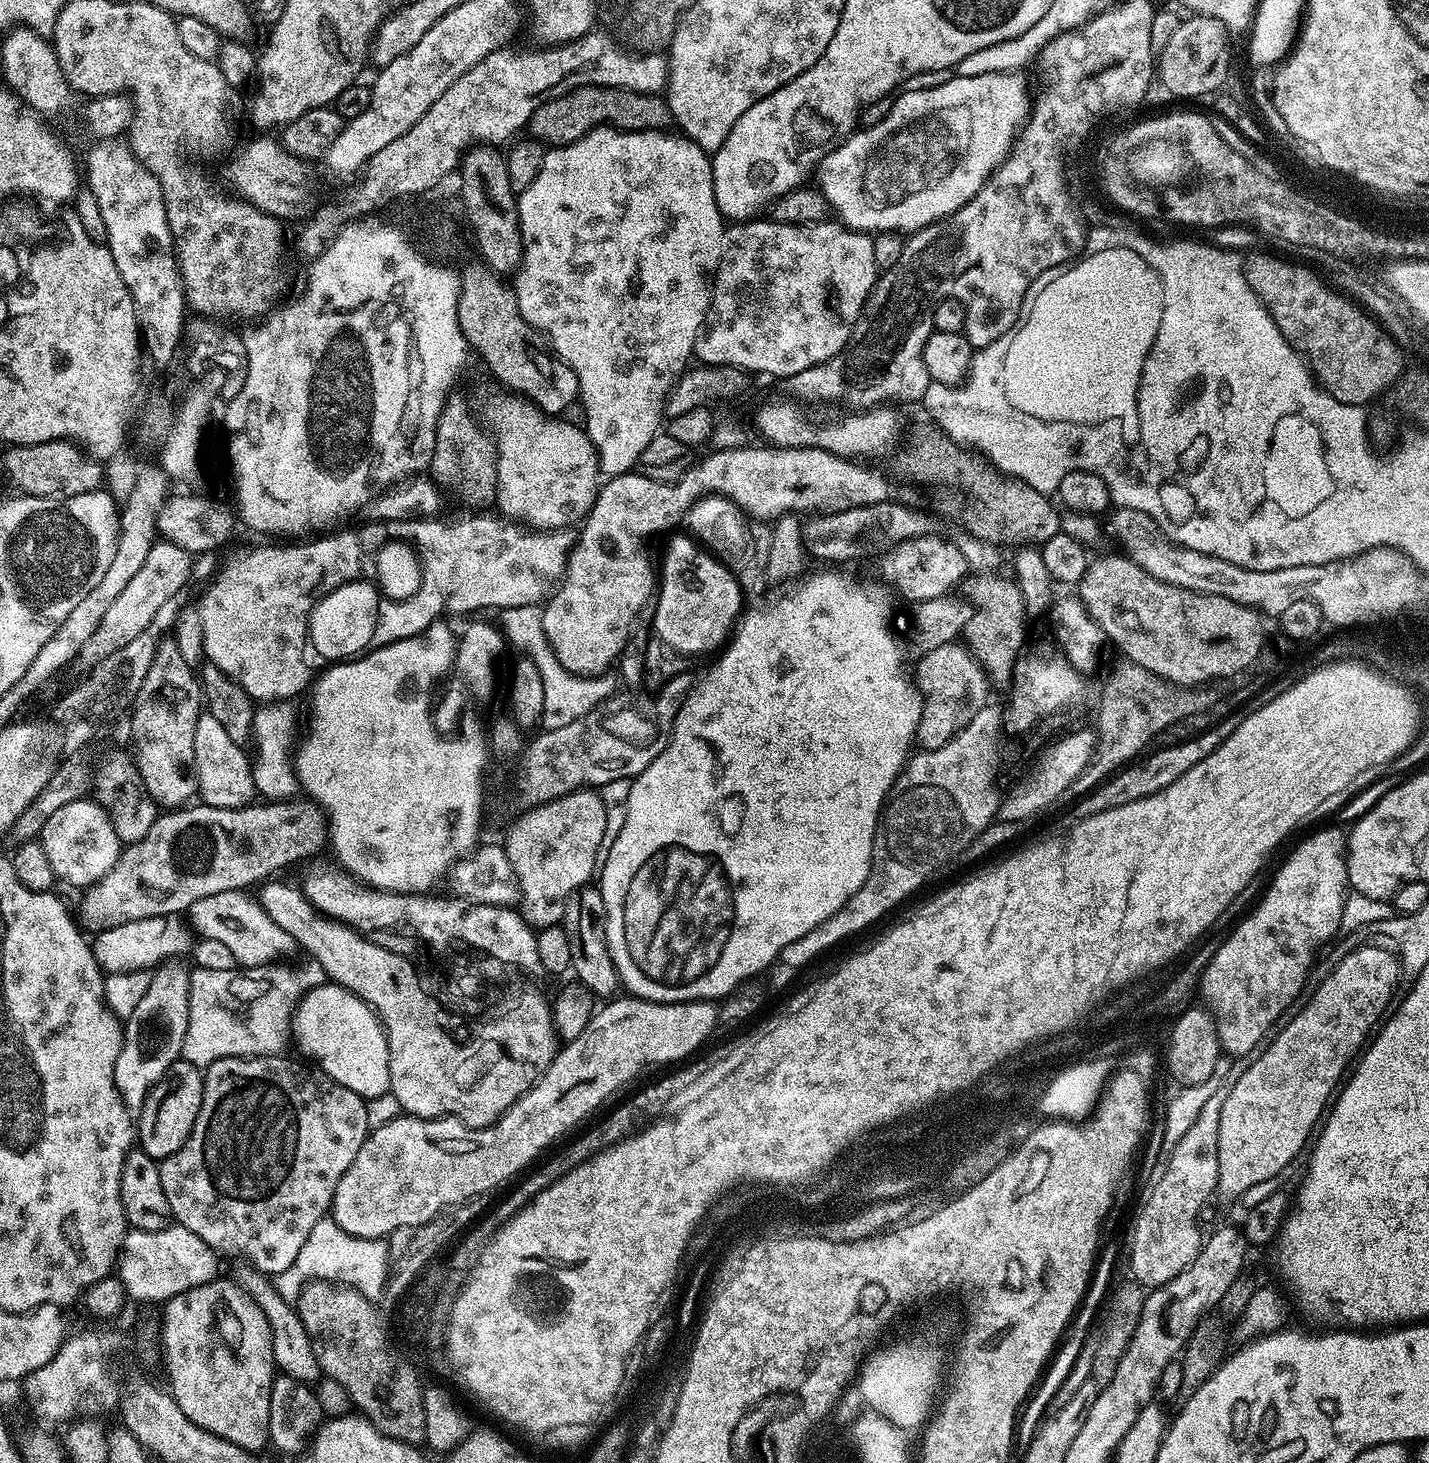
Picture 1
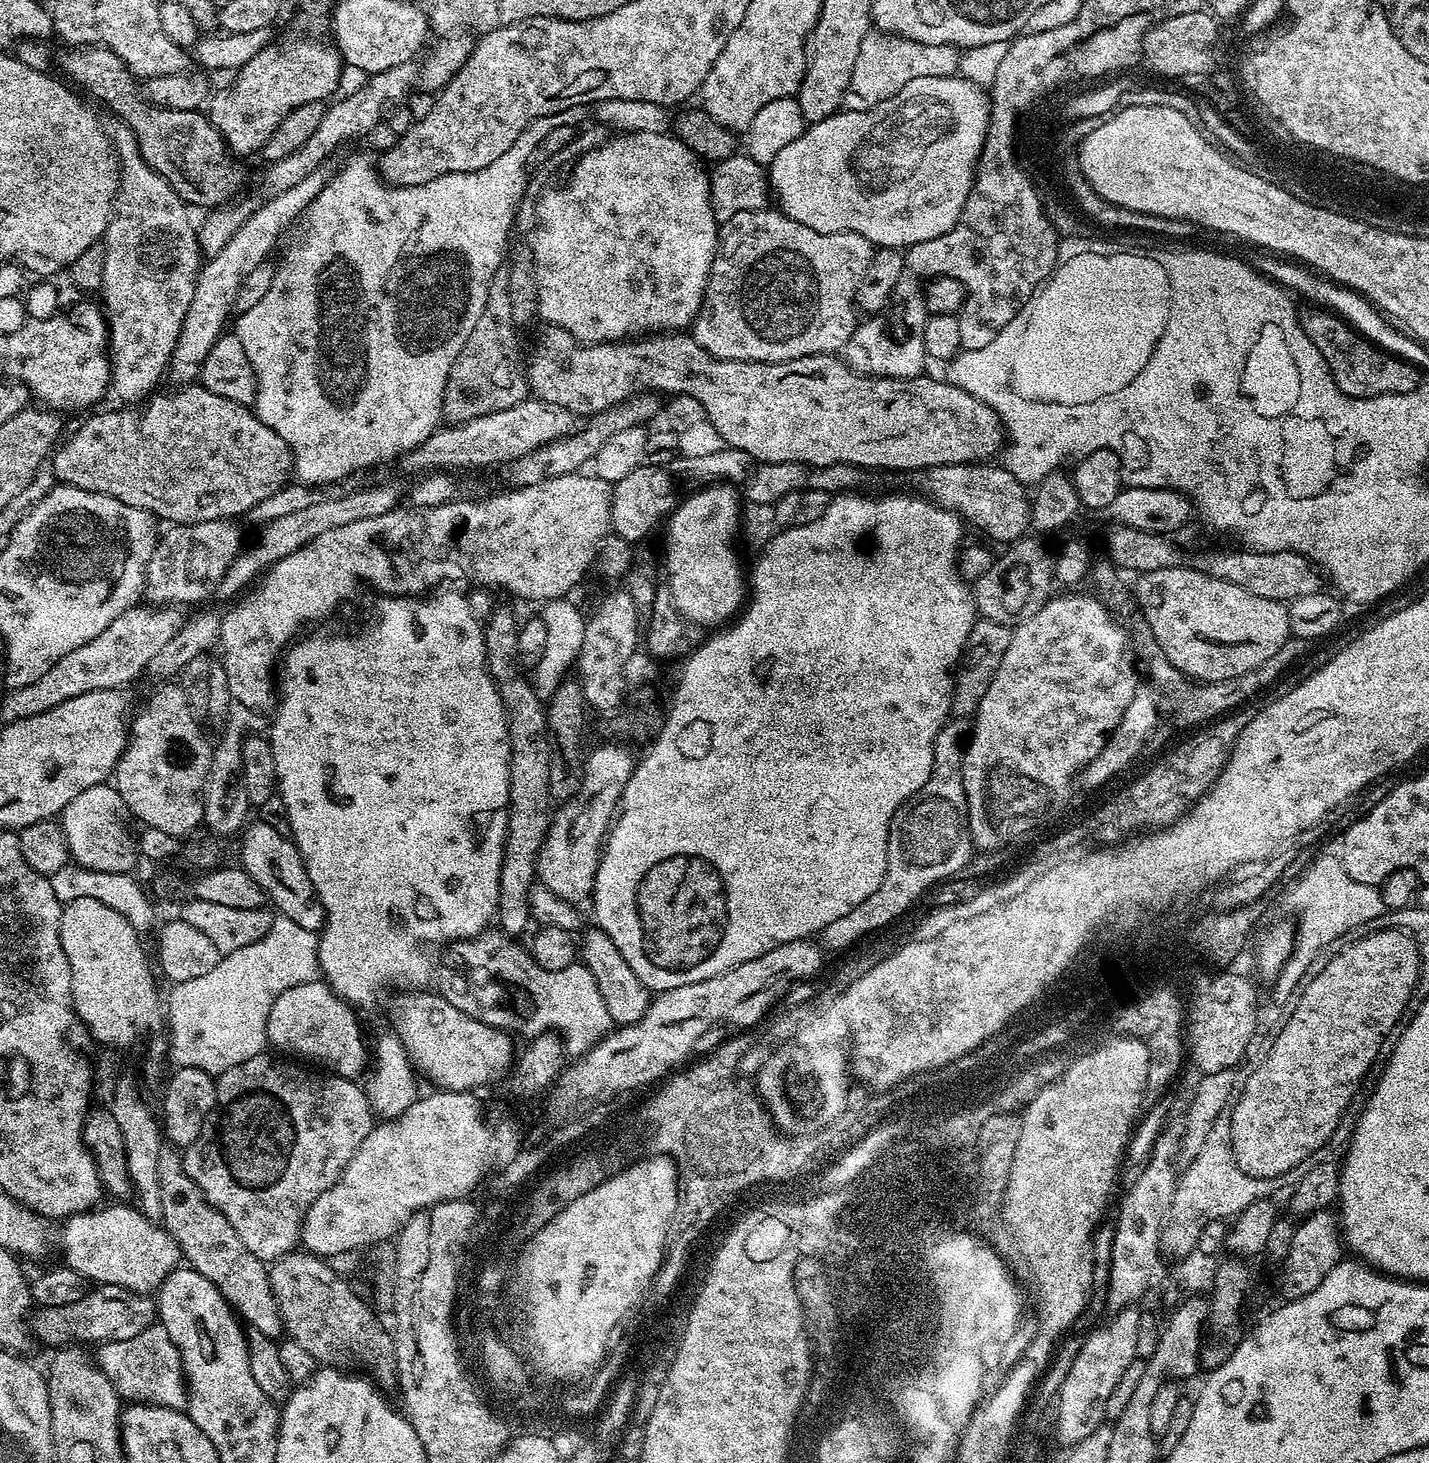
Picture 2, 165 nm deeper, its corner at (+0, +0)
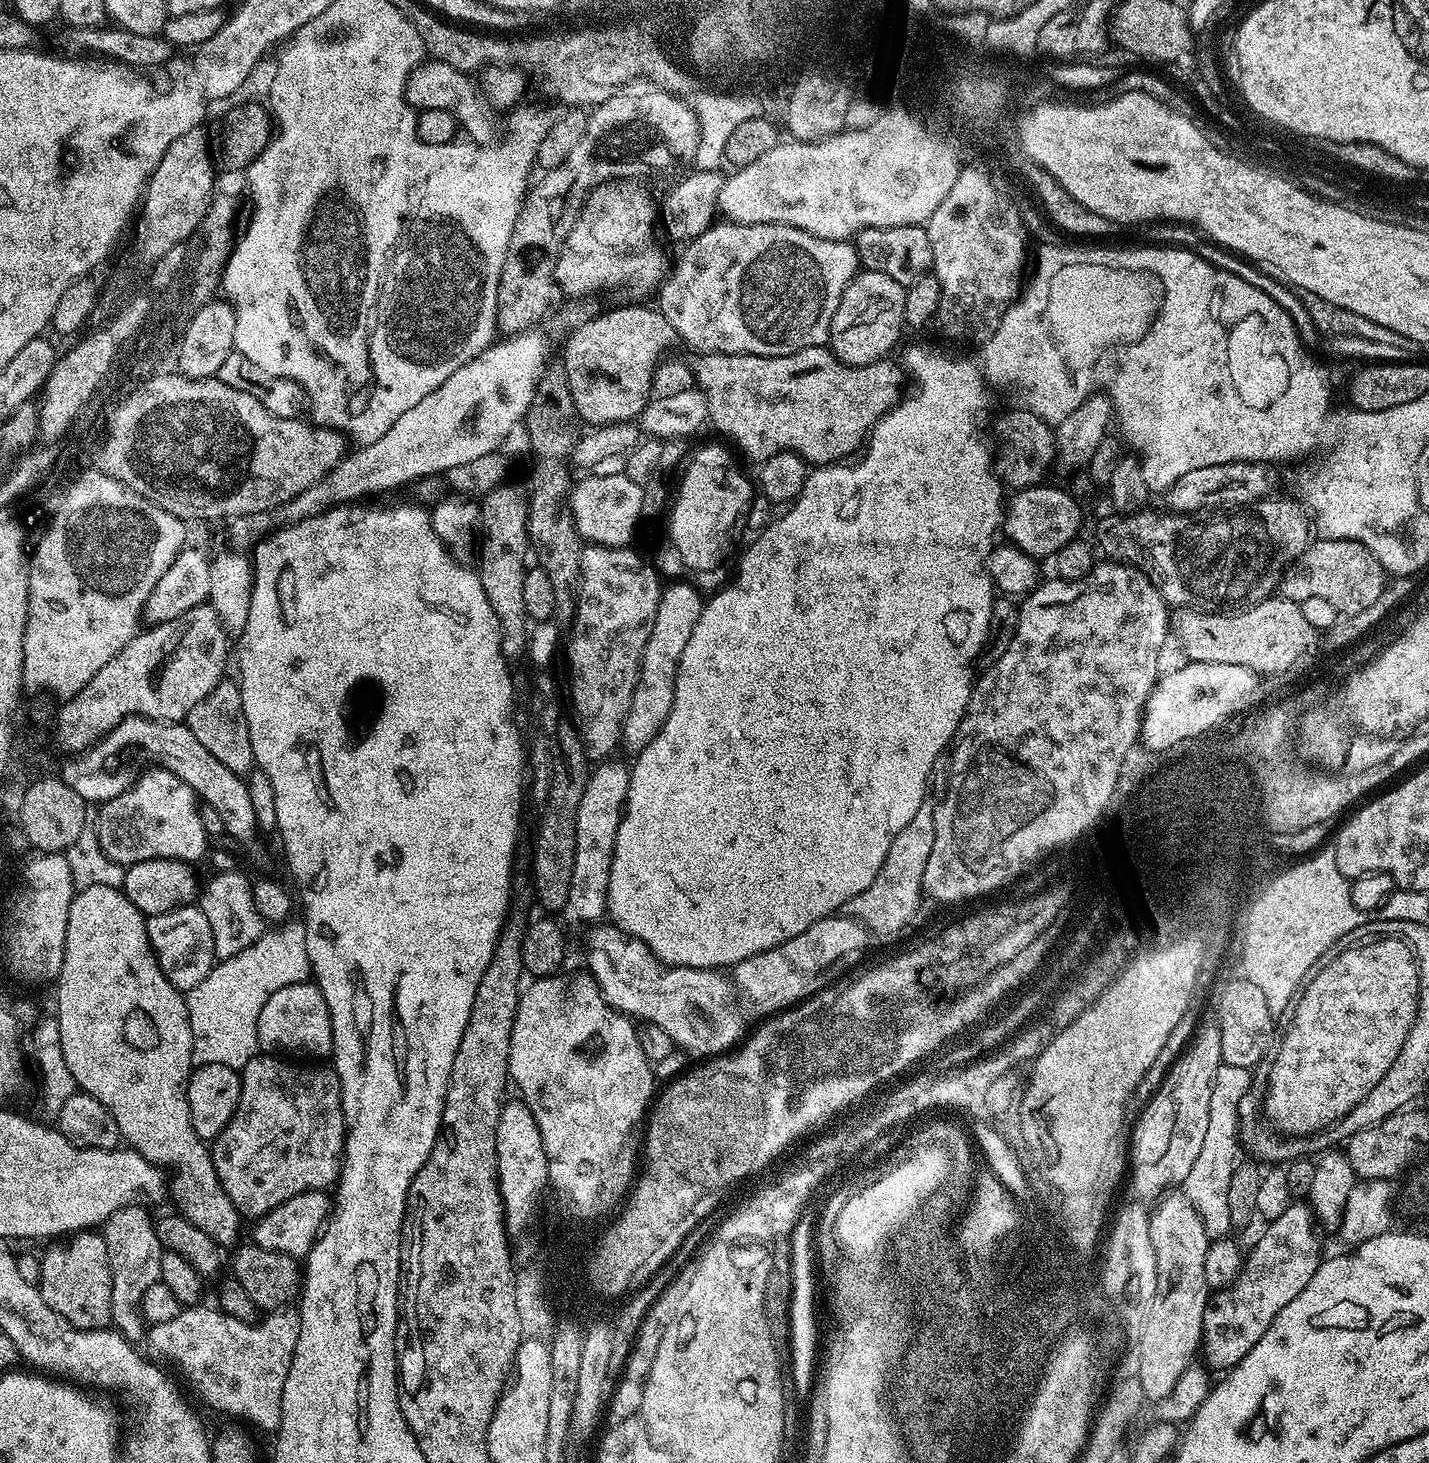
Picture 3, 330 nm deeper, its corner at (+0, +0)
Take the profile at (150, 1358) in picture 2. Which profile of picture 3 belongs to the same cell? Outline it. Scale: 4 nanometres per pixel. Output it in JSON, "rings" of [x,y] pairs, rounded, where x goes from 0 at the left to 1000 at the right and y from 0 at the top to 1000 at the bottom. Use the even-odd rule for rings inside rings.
{"rings":[[[151,893],[143,893],[127,893],[126,897],[119,901],[119,904],[106,906],[102,910],[104,924],[103,926],[107,930],[114,931],[115,933],[121,932],[129,940],[129,943],[134,948],[135,953],[144,962],[149,962],[151,965],[157,965],[160,968],[169,968],[169,970],[180,973],[183,978],[192,979],[196,975],[197,947],[200,947],[200,939],[203,936],[206,920],[209,917],[209,899],[188,898],[185,900],[185,902],[184,900],[181,904],[177,906],[160,900]]]}

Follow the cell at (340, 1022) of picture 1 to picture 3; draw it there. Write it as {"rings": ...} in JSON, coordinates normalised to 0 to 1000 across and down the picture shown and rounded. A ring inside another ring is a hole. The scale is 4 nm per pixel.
{"rings":[[[213,671],[197,674],[195,679],[189,679],[189,685],[186,685],[186,688],[183,688],[183,693],[181,693],[181,712],[182,716],[188,720],[201,720],[204,723],[232,722],[231,690],[228,688],[228,682],[225,682],[224,675],[220,671]]]}

